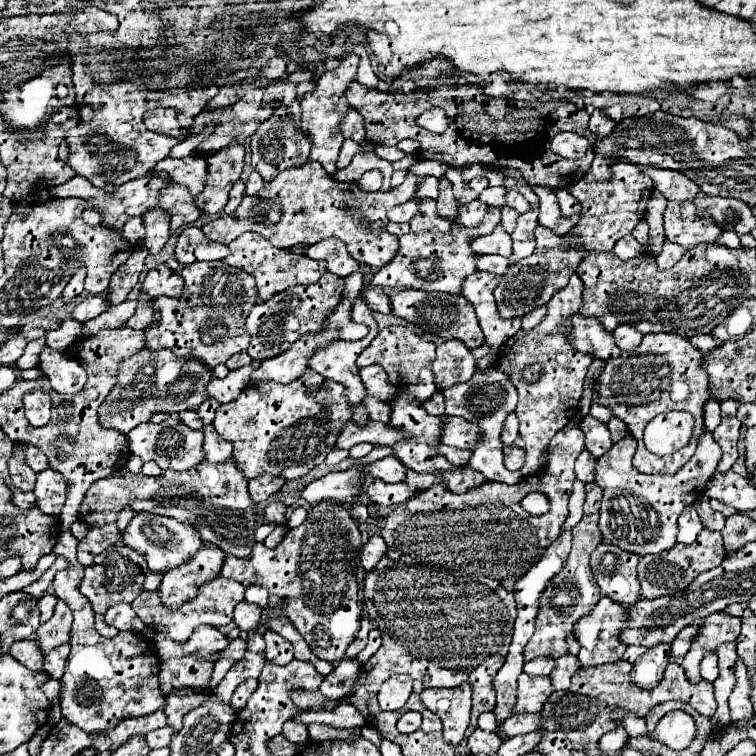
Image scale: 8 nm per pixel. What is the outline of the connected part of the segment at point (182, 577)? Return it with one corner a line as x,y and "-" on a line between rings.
202,544
192,560
168,570
160,584
160,598
170,608
180,606
184,600
196,596
200,584
216,578
220,574
220,564
224,562
224,552
212,544

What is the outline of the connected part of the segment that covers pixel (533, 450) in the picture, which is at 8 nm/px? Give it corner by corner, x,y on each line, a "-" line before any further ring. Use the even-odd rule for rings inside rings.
572,274
568,286
558,290
552,296
552,300
546,304
548,306
546,318
536,328
532,328
528,332
524,332
524,330
516,332
516,336
506,340
498,352
500,368
504,368
508,372
508,376
512,376
512,382
516,384
516,390
520,394
518,406
516,406
516,416
520,420
520,438
522,438
524,450
526,450
526,462
520,470
524,476
536,474
540,470
540,454
548,448
548,442
552,440
554,432
564,428
578,412
582,382
584,382
586,370
588,370
590,362
594,360
594,356
578,354
576,348
572,348
564,340
564,332
568,330
568,324
560,324
560,322
572,314
578,314
580,304
582,304
582,290
584,290
584,284
582,284
580,276
-
532,364
542,366
540,378
536,382
520,380
522,370

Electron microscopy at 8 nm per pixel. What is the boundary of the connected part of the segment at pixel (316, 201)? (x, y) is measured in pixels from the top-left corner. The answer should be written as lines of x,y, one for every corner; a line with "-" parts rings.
418,160
410,170
408,170
408,176
404,180
404,184
392,188
392,190
378,190
378,192
364,192
356,182
338,182
334,178
328,176
328,186
324,186
324,180
320,178
314,178
314,184
312,188
298,188
300,182
296,182
296,192
288,192
288,200
282,200
276,196
272,196
272,190
270,190
270,198
260,198
260,196
244,196
240,206
236,208
234,214
224,214
220,218
214,218
210,222
206,222
202,226
204,234
216,242
224,242
224,244
230,244
232,240
236,240
240,234
244,232
258,232
260,236
264,236
266,240
270,240
274,246
278,248
292,248
294,244
300,244
300,242
308,242
308,244
316,244
324,238
340,238
346,242
348,246
348,252
354,256
354,260
358,260
360,264
368,264
372,270
380,268
380,264
386,264
388,260
392,260
392,256
396,256
396,248
398,248
398,236
390,234
386,230
386,212
402,202
406,202
408,198
412,198
412,192
418,184
418,178
424,178
424,176
436,176
436,178
442,178
446,174
448,166
442,164
442,162
430,162
430,160

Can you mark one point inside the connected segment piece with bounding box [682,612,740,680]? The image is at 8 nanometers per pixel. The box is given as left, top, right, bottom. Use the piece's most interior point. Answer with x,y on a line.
719,628

